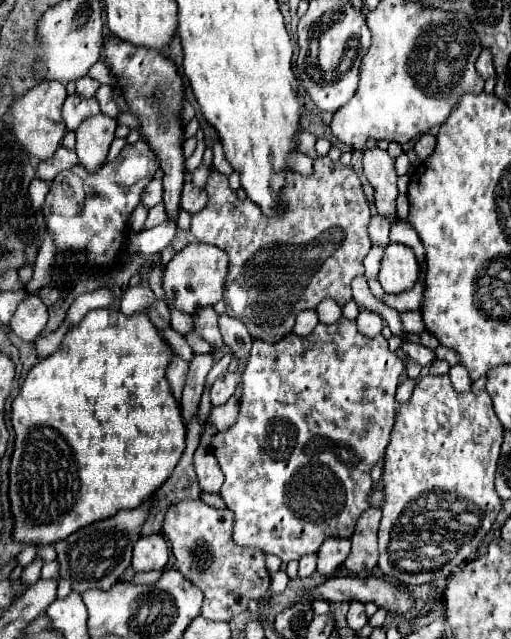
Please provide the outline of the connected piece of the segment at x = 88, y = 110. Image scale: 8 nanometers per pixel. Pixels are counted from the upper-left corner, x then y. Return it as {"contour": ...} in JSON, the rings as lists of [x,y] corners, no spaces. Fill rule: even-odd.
{"contour":[[[78,93],[74,95],[68,95],[64,105],[62,105],[62,119],[66,123],[66,129],[68,131],[76,131],[78,125],[90,117],[90,115],[96,115],[100,113],[100,107],[98,107],[98,101],[94,97],[86,99],[86,97],[80,97]]]}

